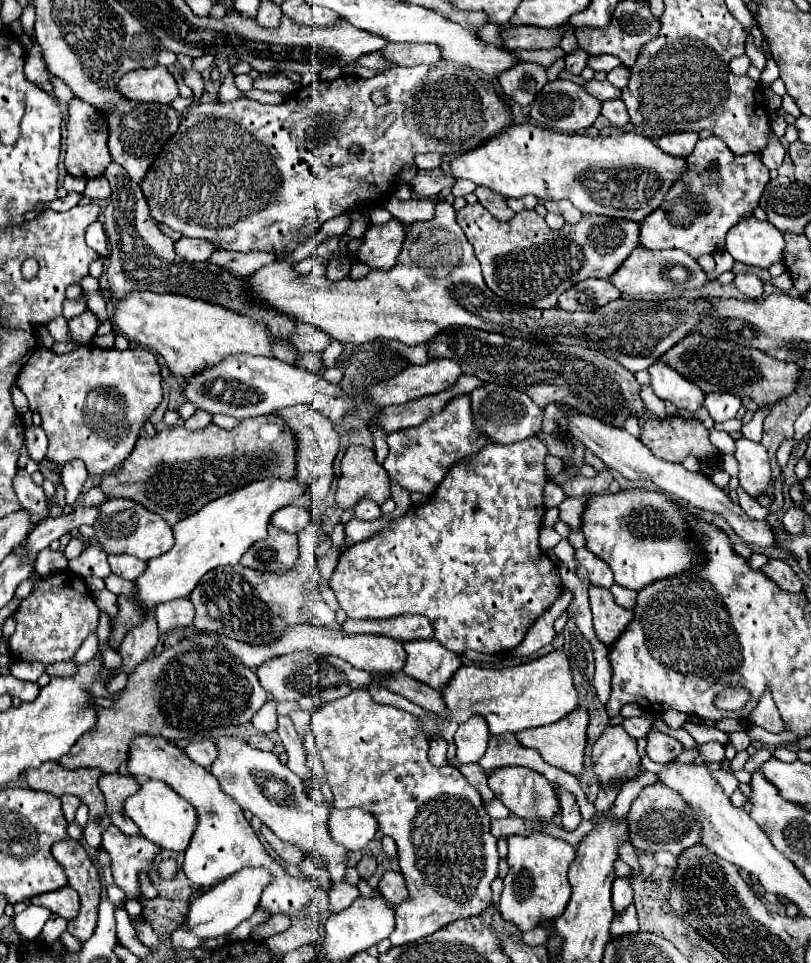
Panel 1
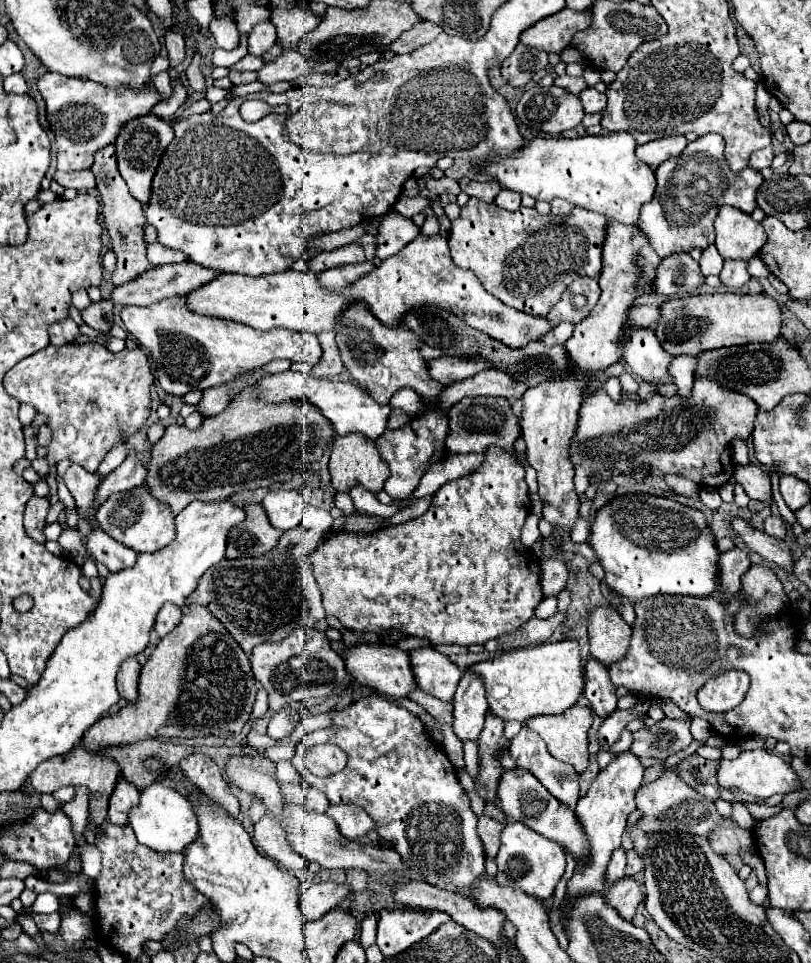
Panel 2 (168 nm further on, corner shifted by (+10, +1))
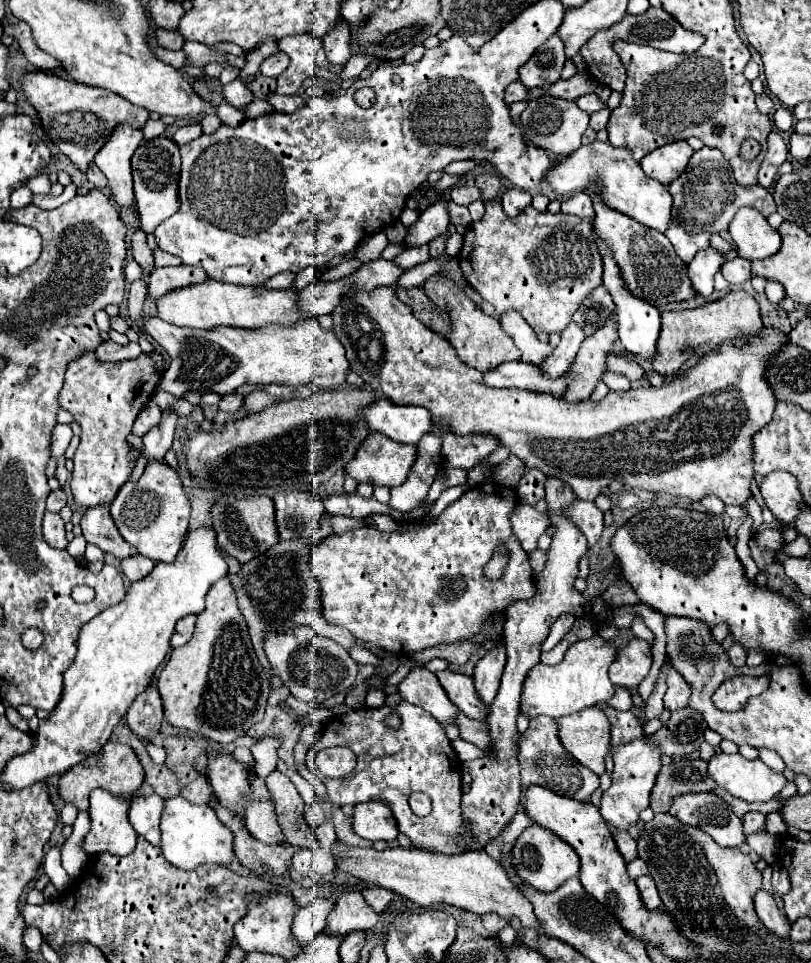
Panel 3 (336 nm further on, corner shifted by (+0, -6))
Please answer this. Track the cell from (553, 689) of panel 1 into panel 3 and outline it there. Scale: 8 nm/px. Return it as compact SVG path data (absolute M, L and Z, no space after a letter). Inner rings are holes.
M596 634L588 640L574 642L566 650L560 664L556 664L556 666L536 664L528 672L528 678L524 680L522 706L520 706L522 712L528 718L534 718L536 714L560 718L560 716L580 712L588 706L608 702L614 694L614 684L608 678L608 668L616 660L616 654L618 654L618 648L612 642L608 642Z

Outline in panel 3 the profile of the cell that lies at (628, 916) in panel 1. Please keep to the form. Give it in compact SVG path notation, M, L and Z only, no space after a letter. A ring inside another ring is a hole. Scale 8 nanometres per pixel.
M646 874L646 876L638 878L636 884L638 884L640 896L642 896L642 900L644 900L644 904L646 904L648 908L660 908L660 906L662 906L662 900L660 900L660 894L658 894L658 888L656 888L652 876Z

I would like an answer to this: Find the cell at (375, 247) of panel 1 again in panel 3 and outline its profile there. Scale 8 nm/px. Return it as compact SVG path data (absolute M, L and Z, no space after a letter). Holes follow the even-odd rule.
M442 198L434 204L430 204L418 218L416 224L410 226L406 242L408 246L422 246L434 240L436 236L444 234L448 230L450 216L448 216L448 202Z

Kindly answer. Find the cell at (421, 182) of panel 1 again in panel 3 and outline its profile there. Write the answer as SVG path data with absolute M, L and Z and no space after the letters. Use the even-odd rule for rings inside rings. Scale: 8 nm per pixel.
M460 184L450 190L450 200L456 204L462 204L462 206L468 206L470 202L474 202L478 198L480 198L480 188L476 188L476 186Z

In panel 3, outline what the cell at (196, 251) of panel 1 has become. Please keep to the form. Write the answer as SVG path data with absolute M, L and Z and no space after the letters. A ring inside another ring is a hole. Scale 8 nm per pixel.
M154 250L154 266L156 268L162 268L162 266L180 266L180 258L168 254L168 252L162 252L162 250Z

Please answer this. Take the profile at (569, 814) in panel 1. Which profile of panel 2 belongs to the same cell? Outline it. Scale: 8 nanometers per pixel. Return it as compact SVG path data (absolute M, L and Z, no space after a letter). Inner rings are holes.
M524 727L510 741L510 753L518 767L528 769L560 803L568 805L570 809L576 807L580 797L576 771L572 771L568 763L562 763L550 755L538 733Z

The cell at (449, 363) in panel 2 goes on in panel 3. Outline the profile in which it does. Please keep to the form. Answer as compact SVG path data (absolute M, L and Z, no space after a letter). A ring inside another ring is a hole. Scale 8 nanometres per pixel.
M504 362L504 366L498 366L496 370L484 374L484 384L486 386L496 386L496 388L526 388L534 392L546 392L552 396L564 396L568 384L566 384L566 374L558 378L550 378L546 372L542 372L534 364L526 362Z

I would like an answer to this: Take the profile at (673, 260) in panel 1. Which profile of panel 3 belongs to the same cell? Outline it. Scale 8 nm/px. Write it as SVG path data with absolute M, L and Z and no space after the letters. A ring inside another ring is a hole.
M708 246L700 250L688 264L688 276L692 278L692 284L700 296L710 296L714 292L714 274L722 268L724 262L724 254Z

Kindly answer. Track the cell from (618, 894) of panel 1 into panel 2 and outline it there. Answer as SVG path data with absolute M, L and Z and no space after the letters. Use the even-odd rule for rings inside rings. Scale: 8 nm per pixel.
M616 849L614 855L612 855L612 859L610 859L610 863L608 863L606 875L604 875L606 883L608 883L608 885L614 885L616 881L624 879L624 877L626 877L624 867L626 867L626 853L624 853L624 849Z

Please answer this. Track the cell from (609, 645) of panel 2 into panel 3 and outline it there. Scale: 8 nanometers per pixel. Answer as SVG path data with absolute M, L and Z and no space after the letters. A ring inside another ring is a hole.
M632 640L618 650L616 664L610 666L610 680L614 686L634 690L648 676L652 666L652 652L644 640Z

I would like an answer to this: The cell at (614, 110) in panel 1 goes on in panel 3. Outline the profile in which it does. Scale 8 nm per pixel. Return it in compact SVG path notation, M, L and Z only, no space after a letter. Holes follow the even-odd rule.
M584 94L584 96L576 98L576 104L578 104L580 110L584 110L588 114L592 114L592 112L596 112L596 110L600 110L600 108L606 106L604 102L600 102L600 98L596 94Z

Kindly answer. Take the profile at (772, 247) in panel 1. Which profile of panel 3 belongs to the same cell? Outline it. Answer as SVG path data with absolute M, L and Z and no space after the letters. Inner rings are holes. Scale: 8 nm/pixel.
M740 208L736 212L736 216L732 218L730 222L730 236L732 240L736 242L736 248L738 248L738 254L748 258L748 260L758 260L758 258L768 258L772 254L776 254L780 250L780 234L778 230L774 230L766 218L754 210L754 208Z

